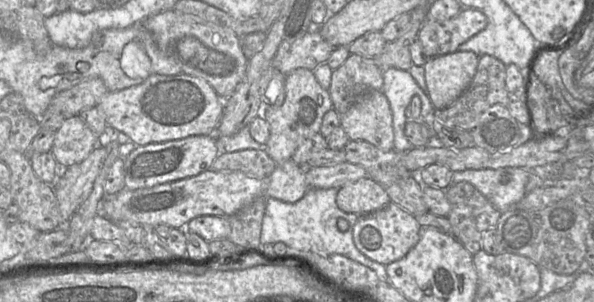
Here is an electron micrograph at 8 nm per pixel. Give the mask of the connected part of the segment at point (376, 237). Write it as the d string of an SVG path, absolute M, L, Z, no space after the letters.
M390 202L387 206L360 219L353 228L354 244L370 259L388 265L404 257L419 241L421 226L415 216Z

